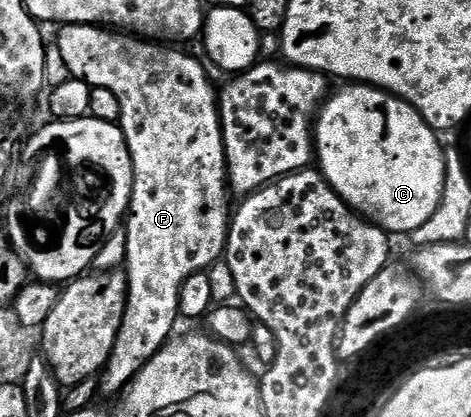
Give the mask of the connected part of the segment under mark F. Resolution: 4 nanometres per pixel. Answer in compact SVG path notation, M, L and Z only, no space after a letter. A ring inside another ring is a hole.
M69 23L58 31L57 45L71 78L80 79L91 88L109 89L117 97L121 105L118 124L123 128L135 170L131 205L125 219L126 311L113 351L99 377L102 395L116 398L174 334L175 323L180 318L180 291L186 279L213 267L226 252L233 202L227 181L217 87L211 84L206 69L193 56L175 51L179 49L174 46L90 23Z

